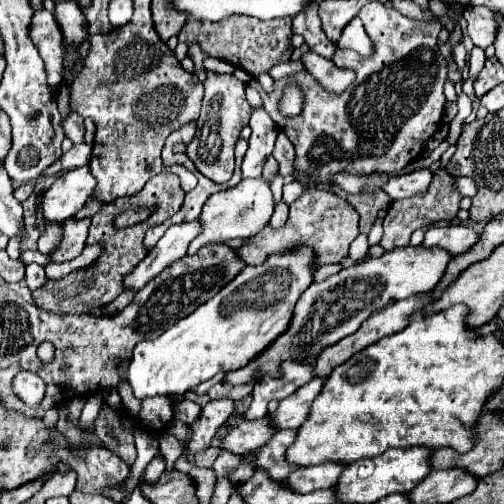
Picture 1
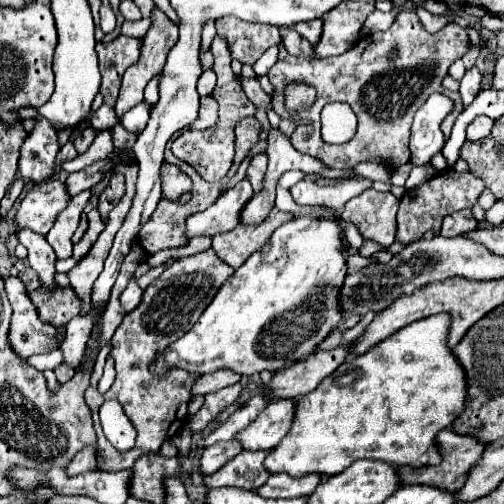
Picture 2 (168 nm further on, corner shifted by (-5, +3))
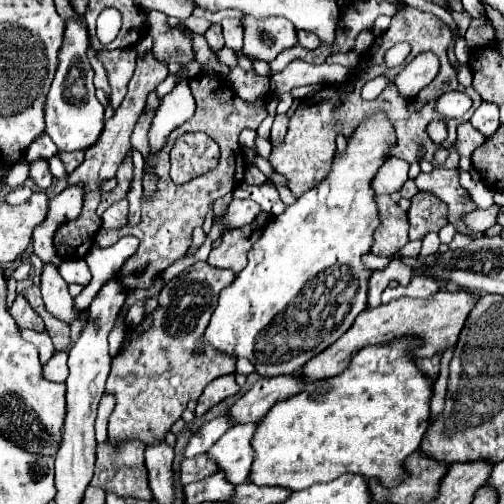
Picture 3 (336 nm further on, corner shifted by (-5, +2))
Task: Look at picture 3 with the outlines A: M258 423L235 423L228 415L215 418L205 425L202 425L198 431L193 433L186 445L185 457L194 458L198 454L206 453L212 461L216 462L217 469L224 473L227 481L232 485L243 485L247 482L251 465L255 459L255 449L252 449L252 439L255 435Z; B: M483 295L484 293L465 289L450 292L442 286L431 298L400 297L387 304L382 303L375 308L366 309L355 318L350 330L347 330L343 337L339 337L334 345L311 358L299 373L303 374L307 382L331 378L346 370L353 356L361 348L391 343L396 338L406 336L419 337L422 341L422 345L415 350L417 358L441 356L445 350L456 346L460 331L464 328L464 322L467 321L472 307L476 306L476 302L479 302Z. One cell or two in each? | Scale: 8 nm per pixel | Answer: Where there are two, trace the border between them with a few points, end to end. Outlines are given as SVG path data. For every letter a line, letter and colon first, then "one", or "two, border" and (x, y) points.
A: two, border (236, 423), (220, 438), (206, 453)
B: one

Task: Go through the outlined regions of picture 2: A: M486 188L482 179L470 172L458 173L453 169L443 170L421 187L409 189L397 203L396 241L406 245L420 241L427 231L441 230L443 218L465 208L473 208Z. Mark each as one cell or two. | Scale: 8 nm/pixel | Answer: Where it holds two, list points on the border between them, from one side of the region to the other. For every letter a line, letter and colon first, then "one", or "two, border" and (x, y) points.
A: one

